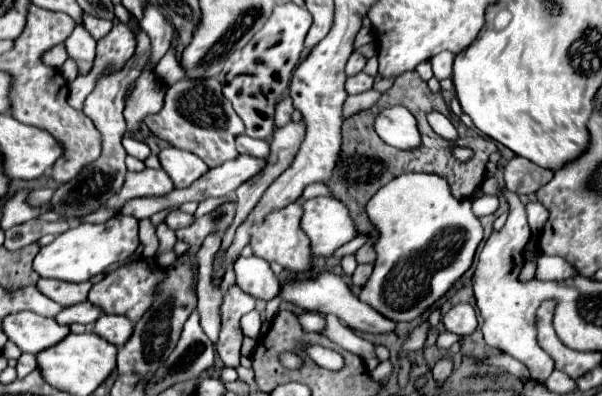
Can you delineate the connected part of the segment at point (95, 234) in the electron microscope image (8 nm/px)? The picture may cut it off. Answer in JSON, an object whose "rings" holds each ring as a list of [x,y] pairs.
{"rings":[[[114,216],[104,224],[78,224],[76,228],[60,234],[52,244],[40,248],[34,258],[34,270],[42,278],[56,278],[66,282],[84,282],[84,278],[92,278],[112,264],[118,266],[126,262],[138,248],[139,224],[134,216]]]}

